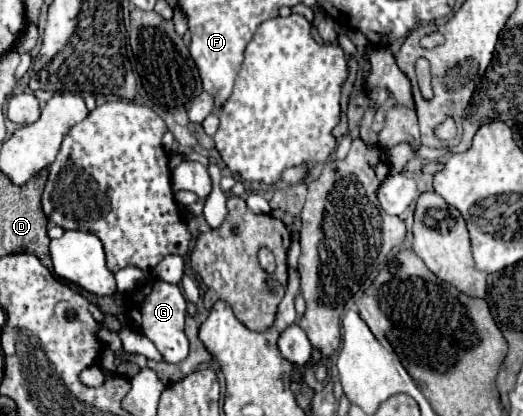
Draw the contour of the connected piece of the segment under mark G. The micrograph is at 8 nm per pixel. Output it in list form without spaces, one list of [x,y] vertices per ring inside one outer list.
[[[152,279],[138,291],[134,291],[128,299],[128,311],[138,331],[142,331],[162,353],[164,361],[178,363],[188,355],[188,337],[184,333],[184,319],[186,319],[186,299],[178,285]]]

